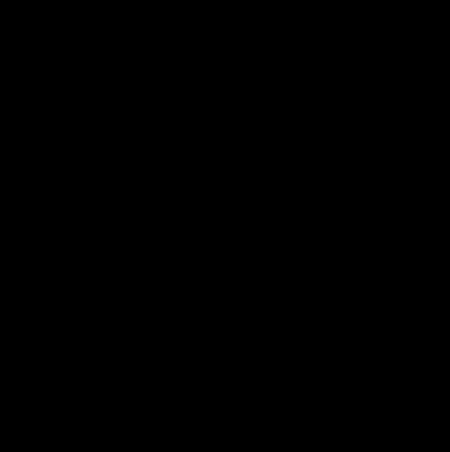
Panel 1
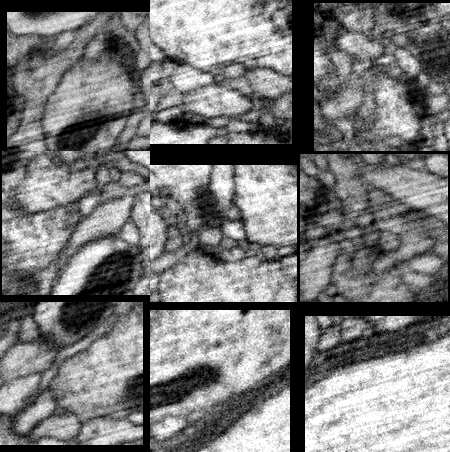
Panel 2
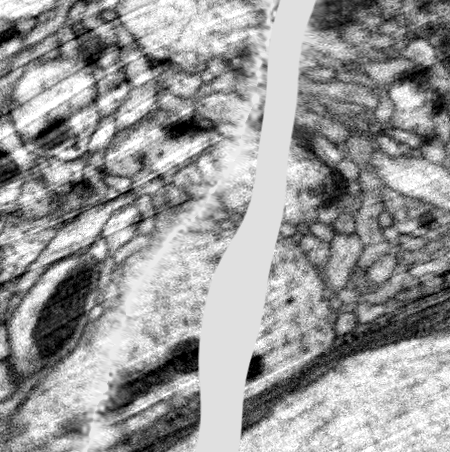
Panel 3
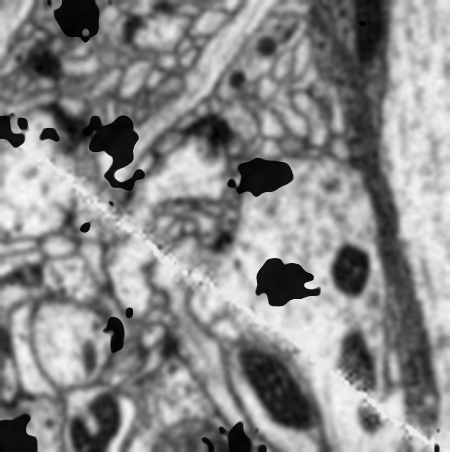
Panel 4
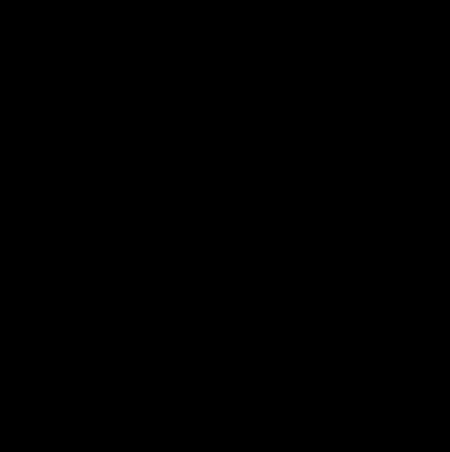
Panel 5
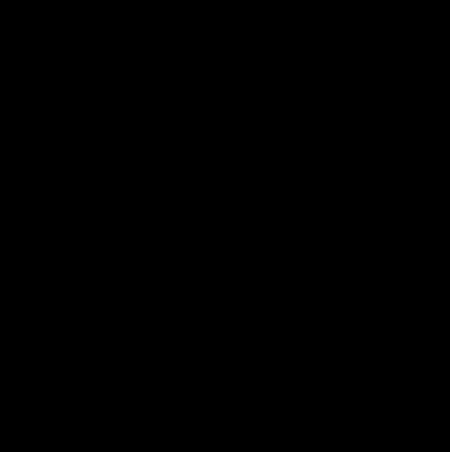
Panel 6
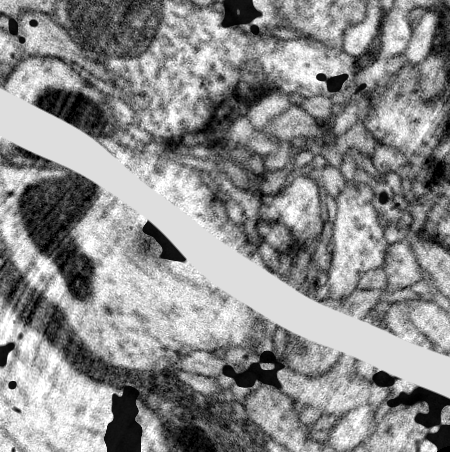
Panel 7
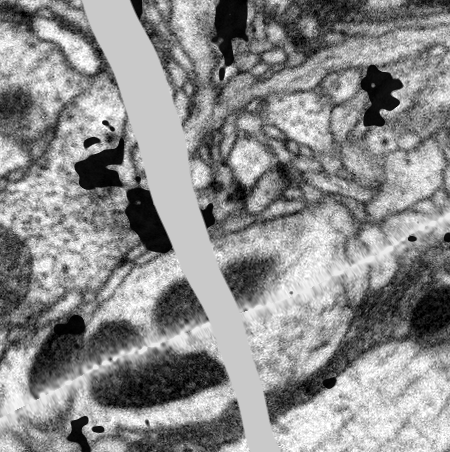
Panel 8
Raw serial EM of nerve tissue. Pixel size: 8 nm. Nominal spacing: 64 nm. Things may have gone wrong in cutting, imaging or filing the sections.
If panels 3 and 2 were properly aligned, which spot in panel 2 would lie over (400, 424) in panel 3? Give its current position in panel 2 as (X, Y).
(379, 448)

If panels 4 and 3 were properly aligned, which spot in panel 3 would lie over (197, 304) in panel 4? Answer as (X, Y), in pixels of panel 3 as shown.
(117, 220)

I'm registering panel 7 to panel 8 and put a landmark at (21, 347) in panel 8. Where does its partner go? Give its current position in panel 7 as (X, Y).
(63, 74)

